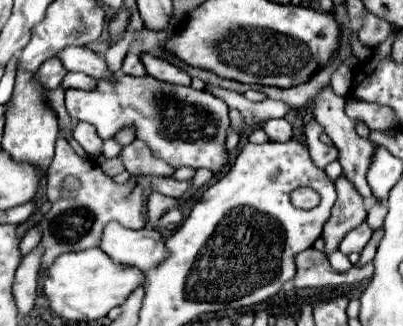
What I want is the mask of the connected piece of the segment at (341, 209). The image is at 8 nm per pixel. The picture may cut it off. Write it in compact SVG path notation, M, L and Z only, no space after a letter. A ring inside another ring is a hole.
M339 176L335 180L337 188L337 202L331 210L329 220L323 228L323 240L325 240L325 254L335 252L339 240L353 228L357 228L361 222L365 222L367 210L363 196L353 188L353 184L347 180L347 176Z

